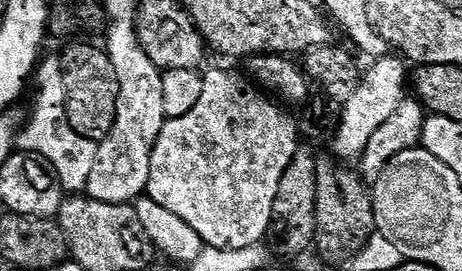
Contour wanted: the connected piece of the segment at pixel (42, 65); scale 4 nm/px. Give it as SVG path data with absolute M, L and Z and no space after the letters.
M59 57L47 58L39 63L34 74L34 82L40 85L40 91L36 94L36 103L32 106L28 123L19 127L18 146L25 154L37 154L45 158L54 168L65 191L80 192L85 189L90 172L94 169L98 146L86 136L78 136L68 122L64 107L64 64Z

